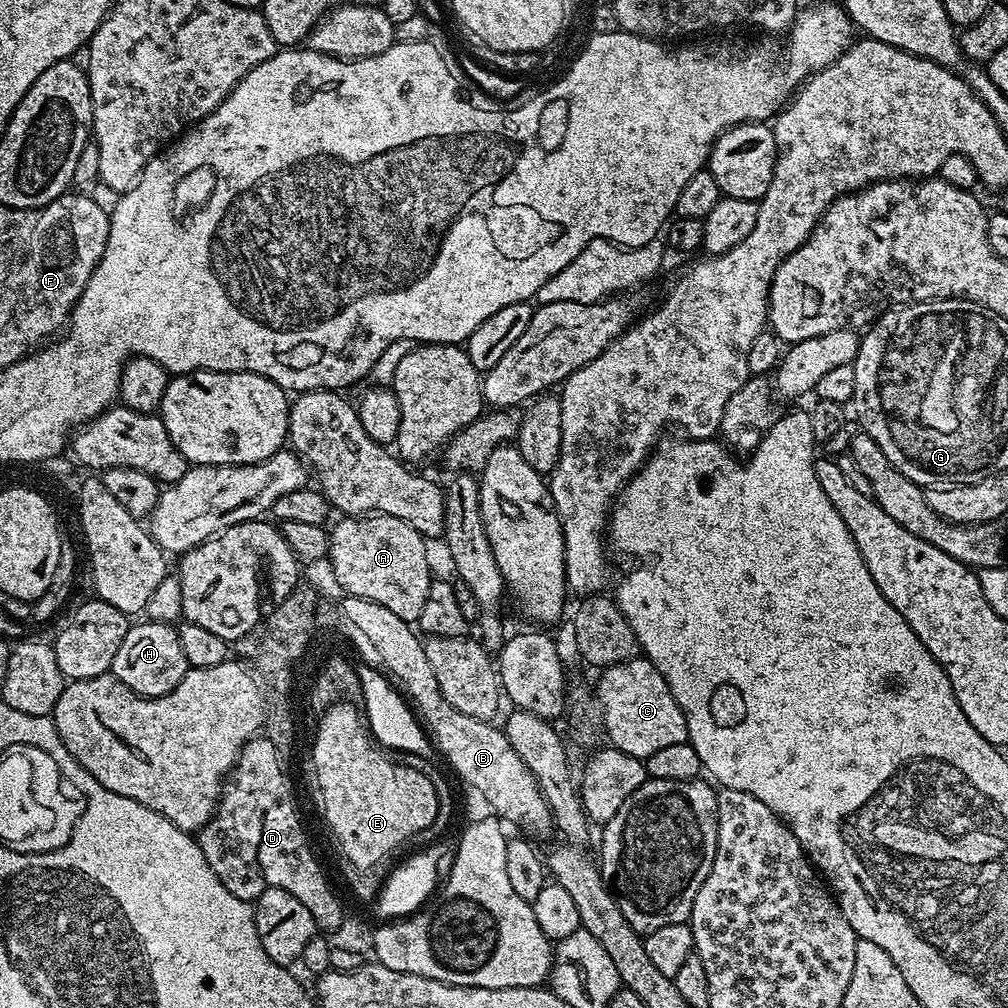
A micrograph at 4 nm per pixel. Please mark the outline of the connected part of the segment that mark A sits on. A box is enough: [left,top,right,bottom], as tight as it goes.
[328,513,432,623]

